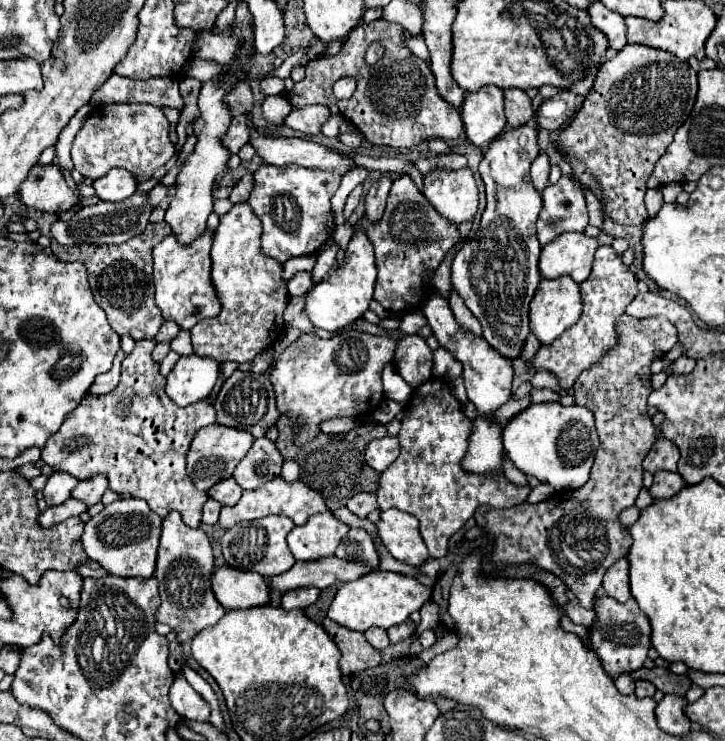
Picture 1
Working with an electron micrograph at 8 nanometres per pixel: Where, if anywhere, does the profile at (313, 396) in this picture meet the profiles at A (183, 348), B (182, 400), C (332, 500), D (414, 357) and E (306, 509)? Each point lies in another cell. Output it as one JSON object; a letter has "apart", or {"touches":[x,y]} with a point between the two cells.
{"A":"apart","B":"apart","C":{"touches":[293,433]},"D":{"touches":[394,351]},"E":"apart"}

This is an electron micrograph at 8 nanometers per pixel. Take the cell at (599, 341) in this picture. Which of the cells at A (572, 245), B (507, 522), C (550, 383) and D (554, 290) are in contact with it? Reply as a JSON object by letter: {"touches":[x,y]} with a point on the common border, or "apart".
{"A":{"touches":[591,267]},"B":{"touches":[605,353]},"C":{"touches":[551,372]},"D":{"touches":[575,321]}}

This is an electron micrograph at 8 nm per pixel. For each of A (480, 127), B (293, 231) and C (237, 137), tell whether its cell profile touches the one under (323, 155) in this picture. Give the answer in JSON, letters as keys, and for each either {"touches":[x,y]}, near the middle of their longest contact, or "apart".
{"A":"apart","B":{"touches":[304,167]},"C":{"touches":[250,131]}}

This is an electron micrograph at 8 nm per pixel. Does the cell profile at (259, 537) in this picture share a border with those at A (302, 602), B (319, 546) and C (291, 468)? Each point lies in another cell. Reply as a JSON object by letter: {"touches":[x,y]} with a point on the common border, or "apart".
{"A":"apart","B":{"touches":[288,546]},"C":"apart"}

